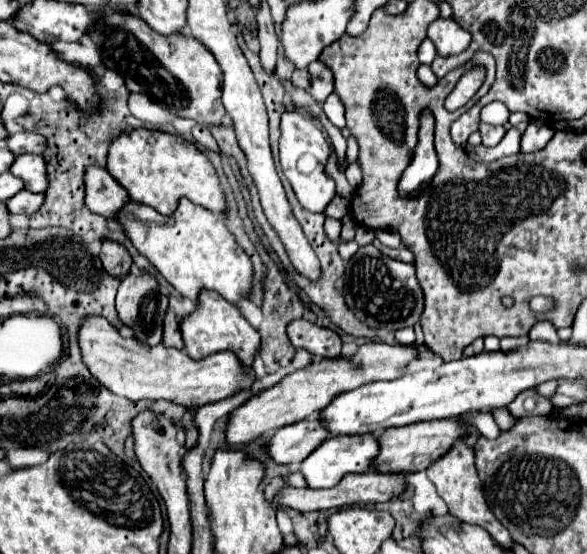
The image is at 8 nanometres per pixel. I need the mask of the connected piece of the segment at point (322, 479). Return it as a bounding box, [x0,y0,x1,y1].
[300,433,378,489]

